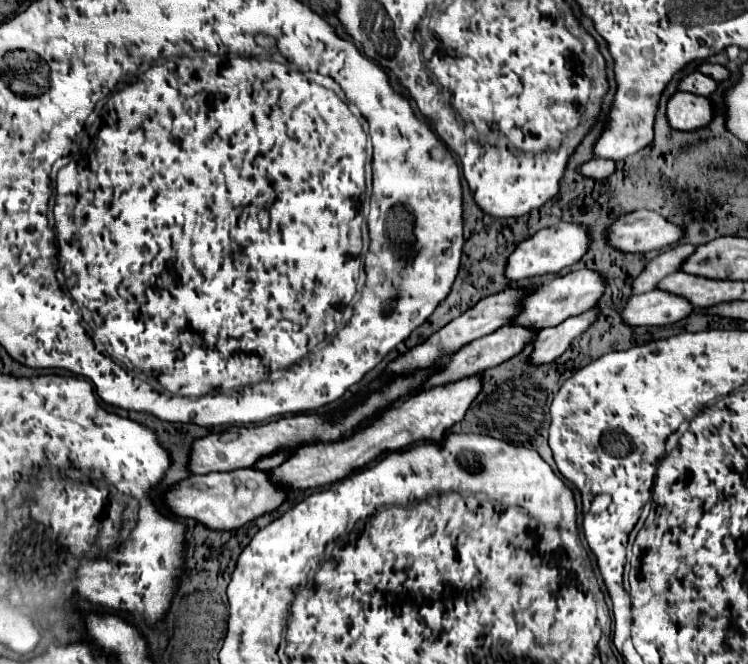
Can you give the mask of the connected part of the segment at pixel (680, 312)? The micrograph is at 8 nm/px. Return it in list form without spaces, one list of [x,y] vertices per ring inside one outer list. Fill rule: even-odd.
[[[650,291],[644,295],[634,295],[622,313],[628,325],[668,325],[692,315],[690,303],[682,301],[680,295],[670,295],[670,291]]]

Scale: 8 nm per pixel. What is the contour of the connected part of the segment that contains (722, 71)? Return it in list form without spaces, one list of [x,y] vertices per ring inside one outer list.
[[[702,63],[698,69],[700,69],[704,75],[708,75],[708,77],[712,77],[712,79],[716,79],[716,81],[726,81],[726,79],[730,79],[730,77],[732,77],[732,73],[730,73],[724,65]]]

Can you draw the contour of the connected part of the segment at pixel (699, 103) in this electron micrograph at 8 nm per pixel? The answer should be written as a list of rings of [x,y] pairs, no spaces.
[[[680,91],[668,101],[668,123],[680,131],[696,131],[714,119],[714,103],[710,97]]]

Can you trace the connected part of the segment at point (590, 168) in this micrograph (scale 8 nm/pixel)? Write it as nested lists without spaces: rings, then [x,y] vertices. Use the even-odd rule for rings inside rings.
[[[594,157],[580,167],[580,173],[586,177],[592,177],[592,179],[606,179],[616,173],[616,161]]]

